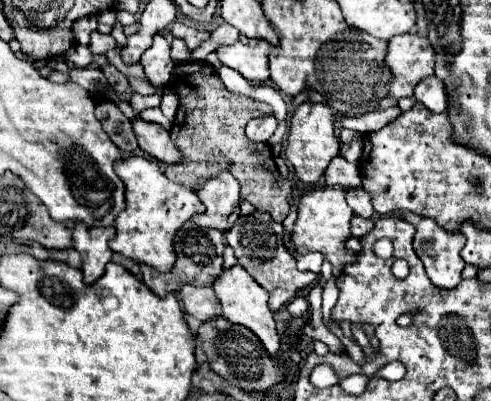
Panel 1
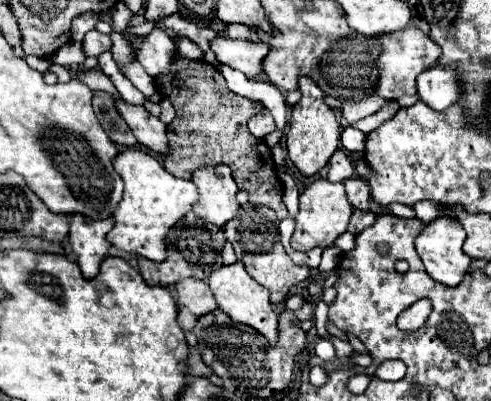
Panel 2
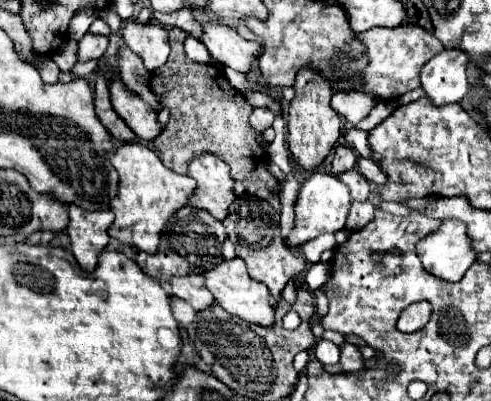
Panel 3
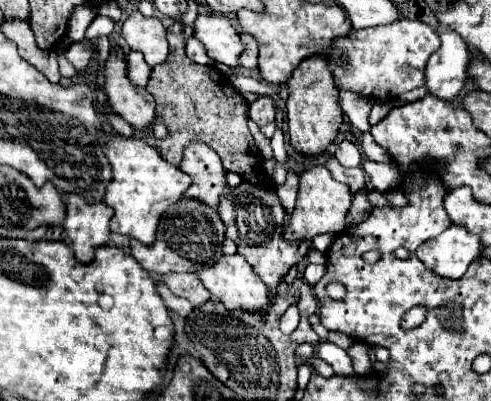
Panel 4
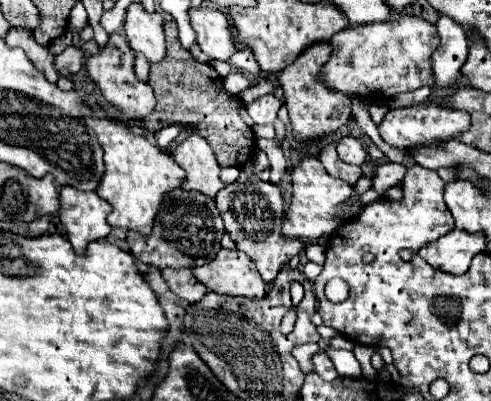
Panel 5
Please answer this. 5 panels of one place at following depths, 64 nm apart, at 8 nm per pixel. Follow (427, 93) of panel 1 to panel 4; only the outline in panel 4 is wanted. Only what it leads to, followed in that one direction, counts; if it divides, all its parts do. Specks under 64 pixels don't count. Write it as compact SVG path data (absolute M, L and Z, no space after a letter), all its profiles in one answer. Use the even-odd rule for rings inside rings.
M438 28L438 34L442 46L432 54L426 64L426 88L432 96L440 100L454 100L468 80L466 70L470 62L470 50L464 40L456 36L456 32Z

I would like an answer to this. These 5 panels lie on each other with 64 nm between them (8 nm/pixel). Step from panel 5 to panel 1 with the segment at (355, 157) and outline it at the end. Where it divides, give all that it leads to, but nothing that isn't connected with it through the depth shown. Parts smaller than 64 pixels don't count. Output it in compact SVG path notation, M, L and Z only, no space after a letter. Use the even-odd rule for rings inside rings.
M336 156L324 174L326 186L340 186L344 190L360 186L360 172L356 164L346 162L342 156Z

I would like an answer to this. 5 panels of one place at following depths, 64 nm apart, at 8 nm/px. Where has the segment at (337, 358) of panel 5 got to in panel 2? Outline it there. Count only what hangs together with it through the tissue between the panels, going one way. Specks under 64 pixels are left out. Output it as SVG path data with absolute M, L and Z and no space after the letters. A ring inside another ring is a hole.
M318 340L318 342L316 342L316 356L320 356L324 362L334 360L334 358L336 358L336 352L334 352L332 342L328 342L328 340Z

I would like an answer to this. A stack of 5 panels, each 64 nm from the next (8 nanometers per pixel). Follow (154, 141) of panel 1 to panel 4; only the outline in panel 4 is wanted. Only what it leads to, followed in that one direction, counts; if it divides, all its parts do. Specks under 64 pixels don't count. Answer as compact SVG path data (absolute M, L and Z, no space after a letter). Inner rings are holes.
M114 48L104 68L106 86L104 92L116 114L120 114L134 130L148 130L154 120L154 98L148 90L136 88L126 78L126 60L122 52Z

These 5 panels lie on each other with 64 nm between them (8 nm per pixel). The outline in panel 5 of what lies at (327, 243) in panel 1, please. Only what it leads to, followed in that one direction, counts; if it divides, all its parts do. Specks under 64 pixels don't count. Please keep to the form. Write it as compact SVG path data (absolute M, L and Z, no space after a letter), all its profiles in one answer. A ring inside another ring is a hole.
M304 158L292 170L292 202L290 212L284 216L282 234L286 238L300 238L300 240L316 240L324 234L336 232L336 228L344 222L340 214L340 206L352 196L354 188L344 184L342 180L334 180L318 158Z

